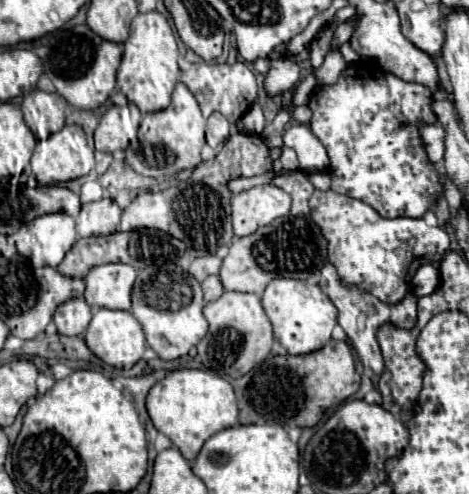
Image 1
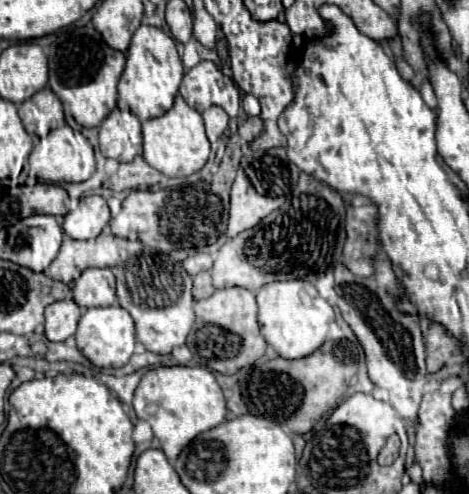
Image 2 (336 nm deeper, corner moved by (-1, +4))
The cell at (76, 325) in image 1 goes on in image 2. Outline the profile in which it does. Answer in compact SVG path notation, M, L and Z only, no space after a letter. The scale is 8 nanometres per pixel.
M55 301L45 309L45 335L49 341L65 341L75 335L81 309L75 301Z

